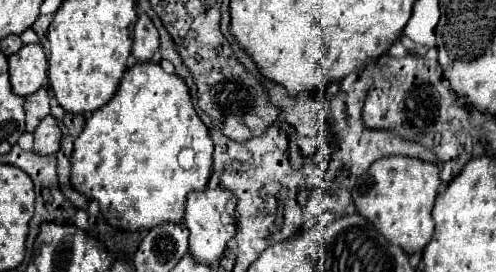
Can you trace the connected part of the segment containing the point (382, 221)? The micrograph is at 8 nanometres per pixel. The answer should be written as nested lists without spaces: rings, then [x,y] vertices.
[[[386,156],[374,162],[370,170],[358,178],[352,190],[352,200],[358,214],[374,224],[388,242],[394,242],[394,246],[400,246],[410,256],[424,250],[434,234],[434,220],[430,212],[438,196],[438,188],[440,178],[436,164],[406,156]]]

